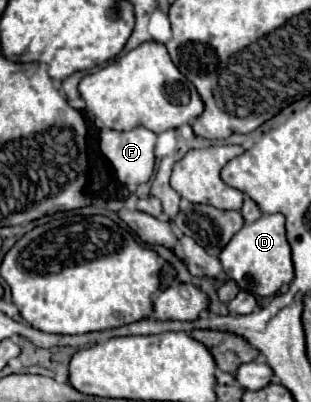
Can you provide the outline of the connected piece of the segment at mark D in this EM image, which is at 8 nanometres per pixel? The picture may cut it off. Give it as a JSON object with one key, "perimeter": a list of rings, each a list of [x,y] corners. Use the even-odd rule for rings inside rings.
{"perimeter":[[[262,214],[256,222],[244,224],[220,252],[220,264],[228,278],[232,278],[242,290],[258,296],[274,296],[284,284],[290,284],[294,278],[290,246],[284,232],[284,216]]]}

